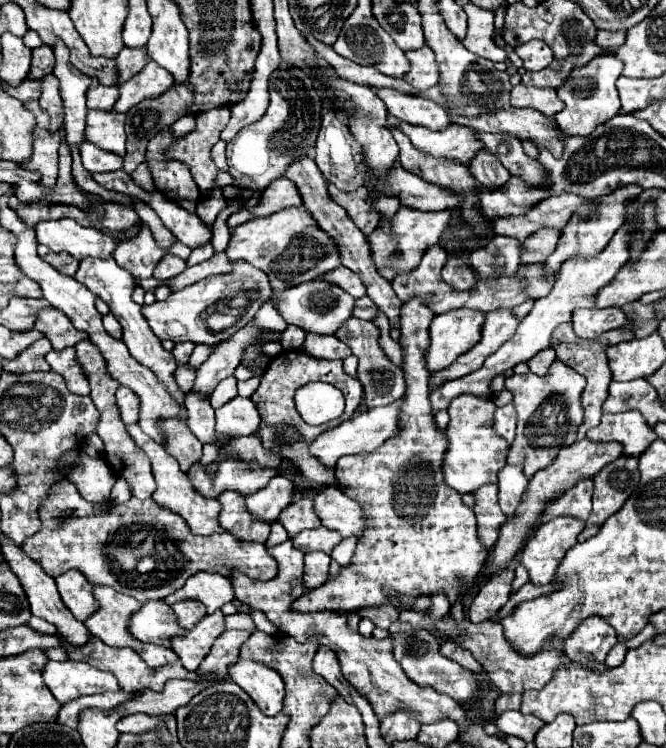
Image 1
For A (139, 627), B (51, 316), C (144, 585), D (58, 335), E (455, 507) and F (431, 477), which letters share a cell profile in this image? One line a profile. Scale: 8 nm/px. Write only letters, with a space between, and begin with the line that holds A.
A
B D
C
E F

